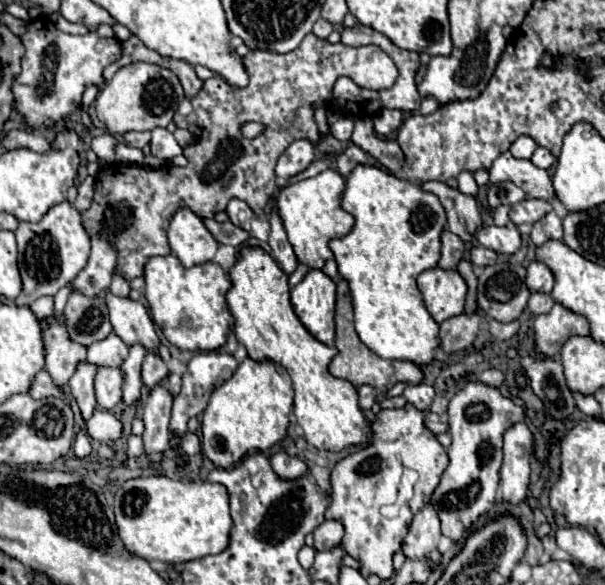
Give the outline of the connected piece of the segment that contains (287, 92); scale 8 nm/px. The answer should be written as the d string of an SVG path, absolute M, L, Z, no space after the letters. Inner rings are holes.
M308 34L308 36L302 40L302 44L300 44L296 50L288 52L288 54L270 54L270 52L266 52L266 50L252 50L252 52L248 52L248 54L242 58L242 62L244 62L244 66L246 66L246 70L248 70L248 74L250 74L250 84L248 84L246 88L242 88L242 90L232 90L220 76L214 76L214 78L210 78L210 80L204 82L204 84L206 84L206 100L194 100L194 98L188 100L188 98L184 98L184 100L180 102L180 108L178 108L176 114L174 114L174 122L176 122L178 128L188 128L188 130L194 134L194 144L186 148L186 154L190 154L188 166L180 168L180 166L168 164L168 166L162 166L162 168L150 168L150 166L146 168L146 166L136 166L136 164L110 164L110 166L106 166L106 168L102 168L102 170L98 172L98 176L96 176L98 182L96 182L94 202L92 202L92 206L90 206L86 212L82 212L82 222L84 222L84 228L86 228L86 232L88 232L90 236L94 236L94 234L104 234L108 240L116 242L116 246L118 246L118 266L116 266L116 270L120 268L122 276L124 276L128 282L130 282L132 278L136 278L136 276L142 276L144 266L146 266L146 262L148 262L150 258L170 254L170 246L168 246L168 240L166 240L166 230L168 230L170 214L174 212L174 210L170 210L170 208L188 207L195 212L196 215L200 216L200 218L209 219L214 218L216 212L224 211L226 204L228 204L232 198L240 198L240 200L244 200L250 208L254 208L254 214L260 216L260 214L264 212L264 206L268 204L270 196L272 196L274 190L276 190L276 172L274 172L274 166L276 166L278 156L280 156L294 140L298 140L298 138L308 138L308 140L312 140L314 144L320 142L320 138L318 138L318 126L316 126L316 122L314 122L314 108L320 106L322 102L330 100L330 96L332 96L332 86L334 86L334 82L336 82L338 76L350 76L357 85L370 90L388 89L396 82L396 78L398 78L398 68L396 68L396 64L392 62L392 58L390 58L386 52L382 52L382 48L378 48L378 46L374 46L374 44L358 46L358 48L346 46L346 44L342 44L342 42L330 44L328 40L318 40L318 36L314 36L314 34ZM252 120L254 120L254 122L266 124L266 130L264 130L262 136L258 136L258 138L254 138L254 140L246 140L246 138L242 138L242 134L240 134L240 126L242 126L244 122L252 122Z

